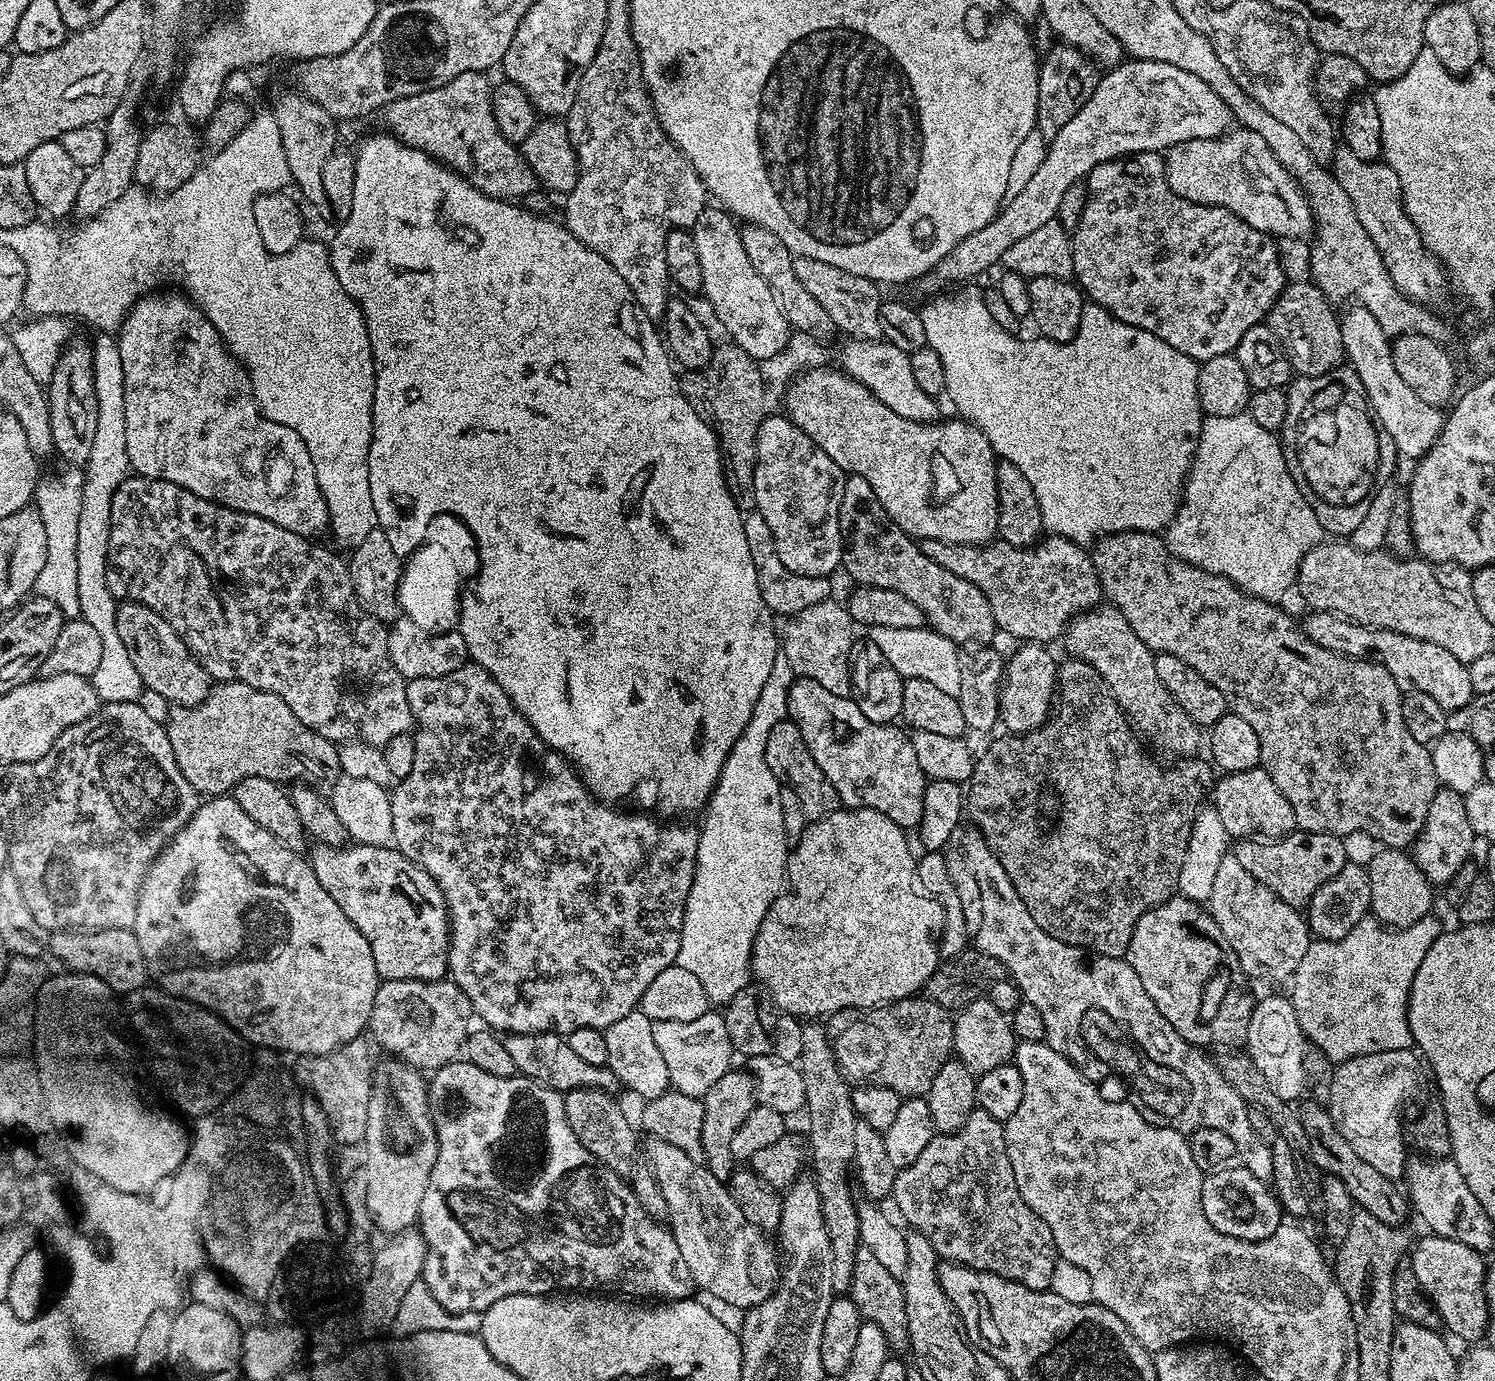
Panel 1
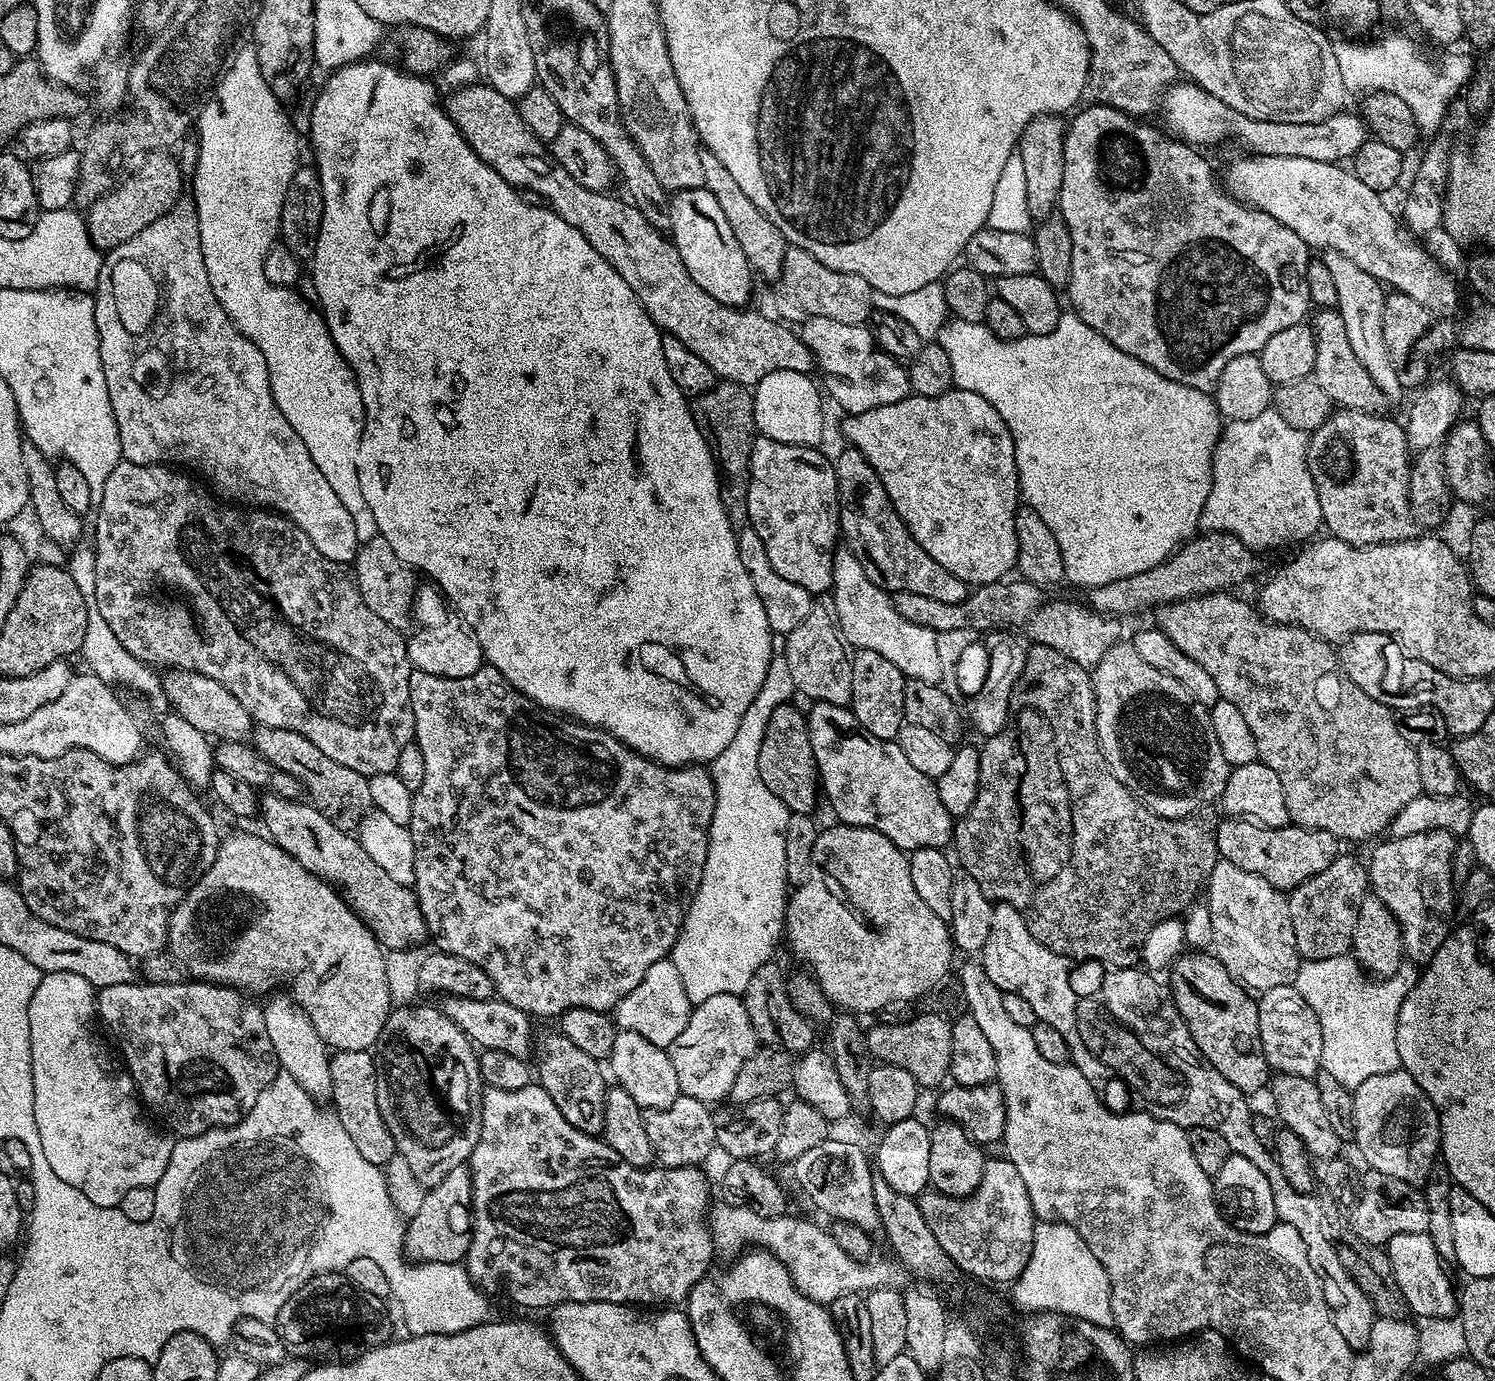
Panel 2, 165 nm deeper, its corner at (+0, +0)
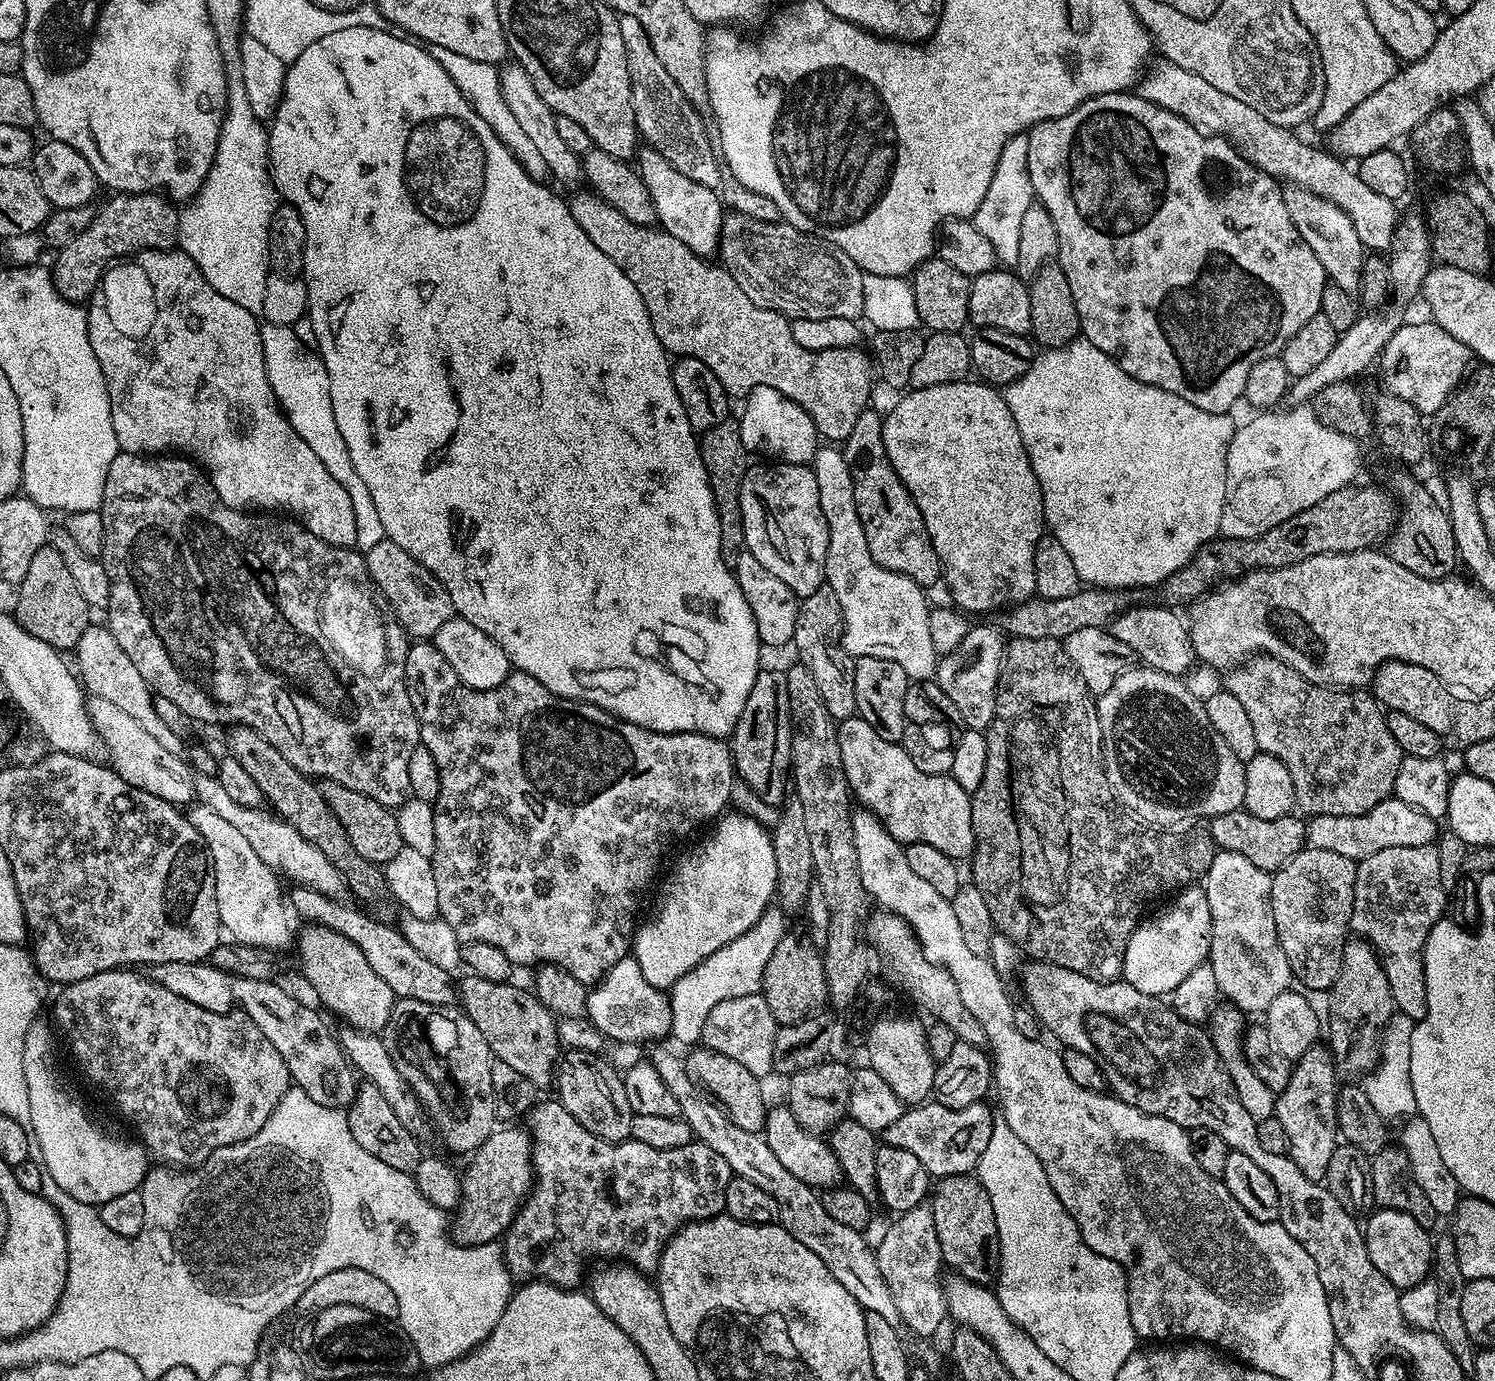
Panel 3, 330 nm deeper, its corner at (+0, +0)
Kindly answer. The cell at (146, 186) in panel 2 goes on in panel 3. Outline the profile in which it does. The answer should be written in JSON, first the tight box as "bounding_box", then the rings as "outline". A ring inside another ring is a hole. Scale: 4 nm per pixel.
{"bounding_box":[51,192,180,302],"outline":[[[138,192],[135,194],[116,194],[103,209],[97,211],[96,217],[70,242],[70,246],[55,253],[56,268],[51,269],[52,281],[56,289],[66,299],[84,302],[100,284],[104,271],[113,262],[127,258],[149,248],[172,250],[180,239],[180,214],[177,205],[163,195],[155,192]]]}

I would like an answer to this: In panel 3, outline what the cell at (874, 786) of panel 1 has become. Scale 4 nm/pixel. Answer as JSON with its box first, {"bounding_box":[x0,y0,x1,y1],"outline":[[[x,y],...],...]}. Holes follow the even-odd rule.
{"bounding_box":[837,714,976,862],"outline":[[[859,714],[837,723],[838,750],[842,750],[842,766],[848,779],[848,791],[861,809],[872,812],[884,823],[884,829],[902,845],[926,842],[950,859],[964,862],[976,845],[972,829],[972,798],[954,782],[951,774],[922,774],[914,766],[903,743],[878,735],[874,726]]]}

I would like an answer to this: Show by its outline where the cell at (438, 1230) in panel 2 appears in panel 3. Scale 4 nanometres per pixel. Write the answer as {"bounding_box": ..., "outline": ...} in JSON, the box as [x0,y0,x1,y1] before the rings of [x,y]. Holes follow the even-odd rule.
{"bounding_box":[450,1126,533,1246],"outline":[[[500,1126],[496,1131],[482,1142],[482,1146],[471,1153],[468,1169],[462,1172],[460,1181],[460,1203],[454,1209],[454,1215],[450,1220],[450,1235],[457,1244],[464,1246],[478,1246],[479,1244],[491,1244],[499,1241],[508,1231],[509,1225],[516,1217],[516,1209],[524,1202],[533,1183],[532,1171],[532,1138],[523,1127]]]}

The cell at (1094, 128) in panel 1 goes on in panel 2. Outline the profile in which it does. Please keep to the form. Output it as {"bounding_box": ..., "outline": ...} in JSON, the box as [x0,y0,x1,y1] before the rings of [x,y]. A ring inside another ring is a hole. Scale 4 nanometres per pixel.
{"bounding_box":[1162,82,1370,164],"outline":[[[1195,82],[1173,84],[1164,92],[1162,108],[1163,104],[1165,124],[1163,127],[1173,137],[1193,146],[1220,144],[1223,140],[1237,140],[1238,143],[1248,147],[1245,149],[1249,153],[1258,156],[1314,158],[1314,162],[1334,164],[1355,156],[1370,136],[1363,119],[1355,111],[1352,113],[1348,112],[1349,110],[1341,110],[1322,122],[1266,122],[1258,118],[1250,118],[1226,106],[1222,98],[1214,98],[1214,94],[1202,90]]]}

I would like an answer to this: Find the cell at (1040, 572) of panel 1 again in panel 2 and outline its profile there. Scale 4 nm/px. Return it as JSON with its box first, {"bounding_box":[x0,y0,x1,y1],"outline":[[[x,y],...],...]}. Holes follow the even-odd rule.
{"bounding_box":[1026,600,1121,670],"outline":[[[1051,600],[1041,604],[1040,609],[1027,622],[1026,631],[1032,644],[1050,646],[1050,650],[1058,650],[1058,654],[1066,654],[1066,658],[1078,666],[1091,670],[1100,661],[1102,654],[1110,650],[1110,646],[1121,643],[1119,619],[1102,616],[1083,603],[1080,605],[1072,600]]]}

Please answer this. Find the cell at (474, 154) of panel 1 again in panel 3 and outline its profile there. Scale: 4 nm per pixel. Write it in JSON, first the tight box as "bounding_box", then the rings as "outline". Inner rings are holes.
{"bounding_box":[571,192,874,442],"outline":[[[584,192],[571,197],[574,222],[578,222],[578,226],[586,230],[586,238],[590,238],[590,242],[594,242],[594,246],[598,246],[602,254],[609,256],[623,270],[626,278],[634,282],[634,286],[638,286],[638,294],[642,294],[648,307],[654,334],[668,353],[676,358],[689,356],[698,358],[698,362],[706,362],[706,366],[714,370],[714,378],[722,382],[724,391],[732,398],[747,397],[758,386],[778,389],[810,414],[817,433],[823,439],[824,436],[828,439],[825,441],[842,442],[850,434],[850,430],[854,430],[858,414],[869,407],[871,400],[868,399],[872,396],[874,364],[869,353],[863,352],[863,347],[819,348],[812,352],[798,346],[798,342],[792,337],[788,317],[781,316],[773,308],[763,308],[750,302],[750,298],[746,298],[746,290],[742,290],[742,286],[734,282],[727,268],[719,263],[708,265],[709,261],[705,257],[694,254],[694,250],[686,246],[686,242],[678,242],[678,238],[674,238],[663,228],[630,222],[626,214],[618,214],[618,210],[602,197]]]}

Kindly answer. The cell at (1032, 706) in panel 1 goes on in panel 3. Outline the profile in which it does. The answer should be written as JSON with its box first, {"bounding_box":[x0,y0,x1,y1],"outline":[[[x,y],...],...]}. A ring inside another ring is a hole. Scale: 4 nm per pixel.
{"bounding_box":[936,624,1006,732],"outline":[[[988,624],[969,627],[966,638],[962,638],[958,647],[936,661],[936,684],[942,686],[950,702],[958,706],[958,714],[962,714],[965,729],[974,732],[987,730],[996,713],[996,687],[1000,681],[1000,671],[1004,668],[1006,647],[1005,633],[999,627],[996,628]]]}

